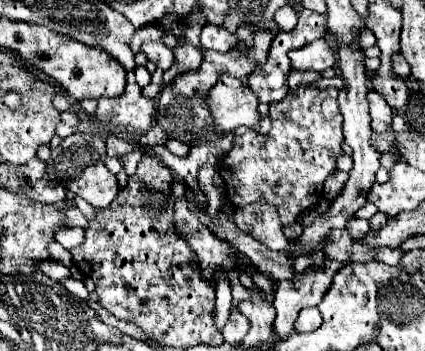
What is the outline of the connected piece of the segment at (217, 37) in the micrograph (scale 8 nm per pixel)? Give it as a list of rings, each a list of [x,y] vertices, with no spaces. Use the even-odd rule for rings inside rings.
[[[205,24],[201,30],[201,46],[205,50],[217,50],[217,52],[227,52],[237,44],[237,36],[227,32],[223,26],[213,26]]]

